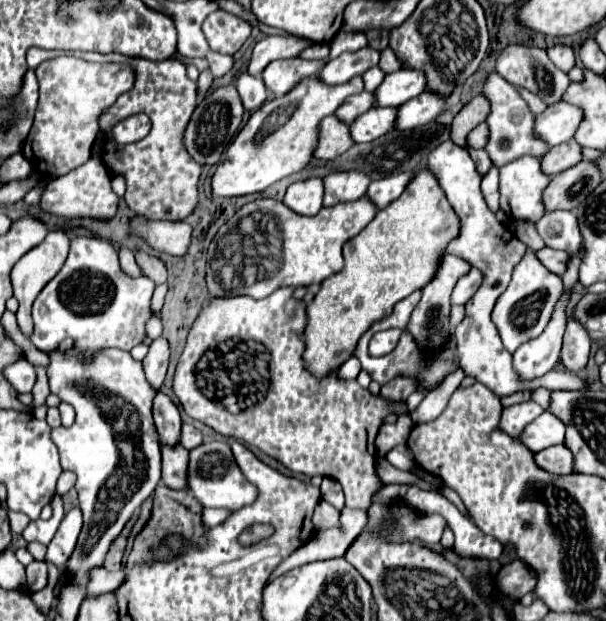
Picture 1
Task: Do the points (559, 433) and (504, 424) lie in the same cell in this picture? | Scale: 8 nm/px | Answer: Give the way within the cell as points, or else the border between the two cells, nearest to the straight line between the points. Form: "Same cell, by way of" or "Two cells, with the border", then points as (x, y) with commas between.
Two cells, with the border (516, 438), (520, 438), (525, 427), (537, 419), (539, 415), (542, 415), (544, 410)

